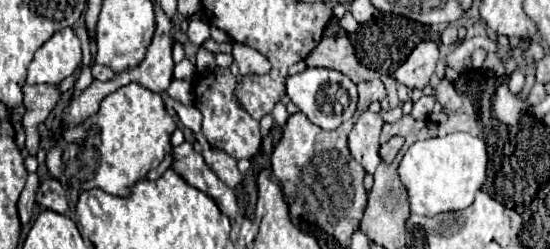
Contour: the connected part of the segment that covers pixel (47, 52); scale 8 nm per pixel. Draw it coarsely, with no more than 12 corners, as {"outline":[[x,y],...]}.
{"outline":[[72,27],[36,51],[26,83],[58,85],[82,61]]}

